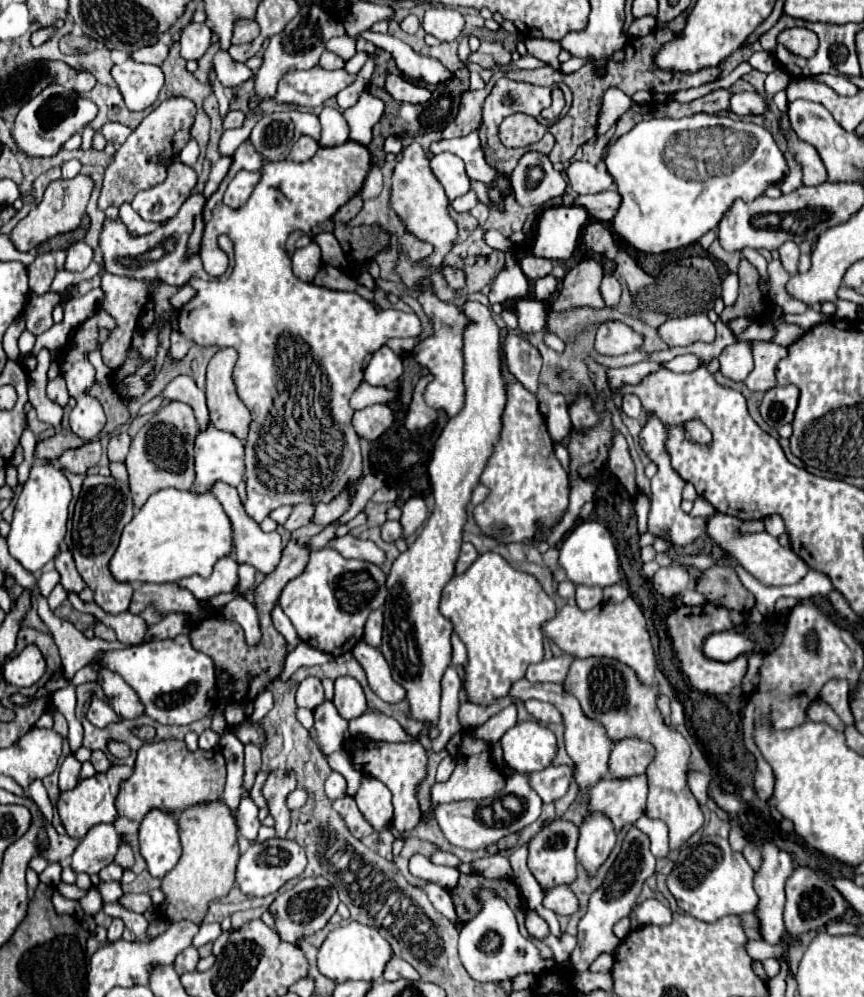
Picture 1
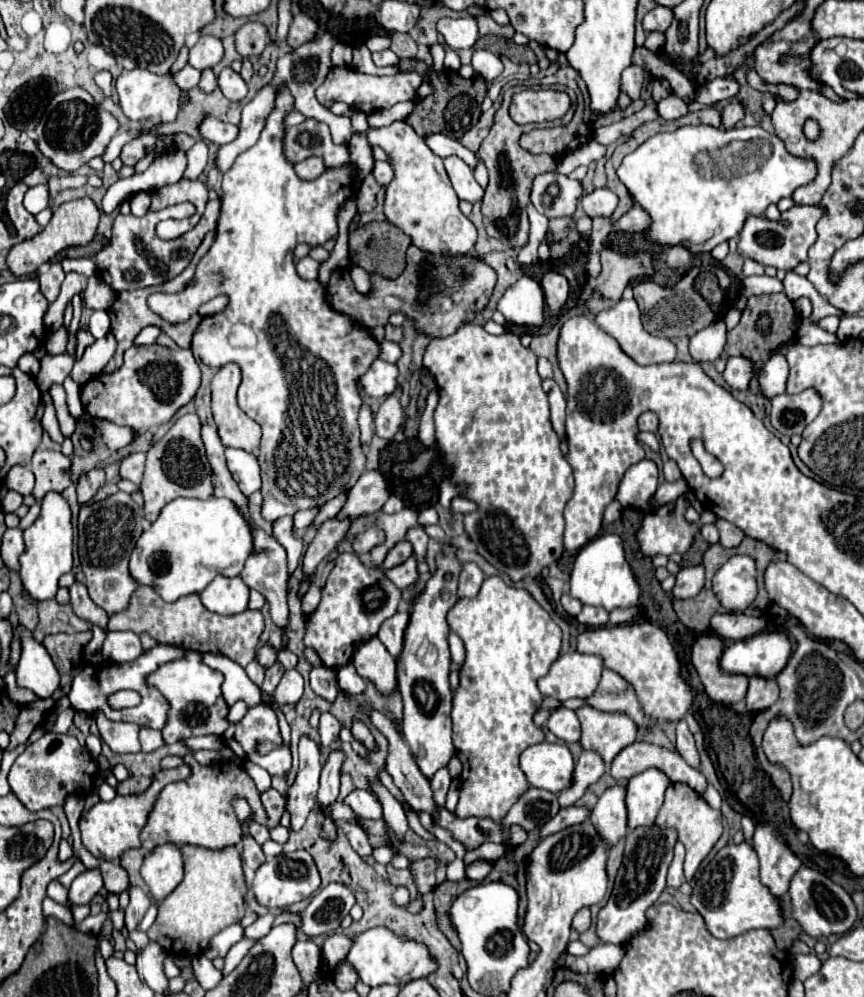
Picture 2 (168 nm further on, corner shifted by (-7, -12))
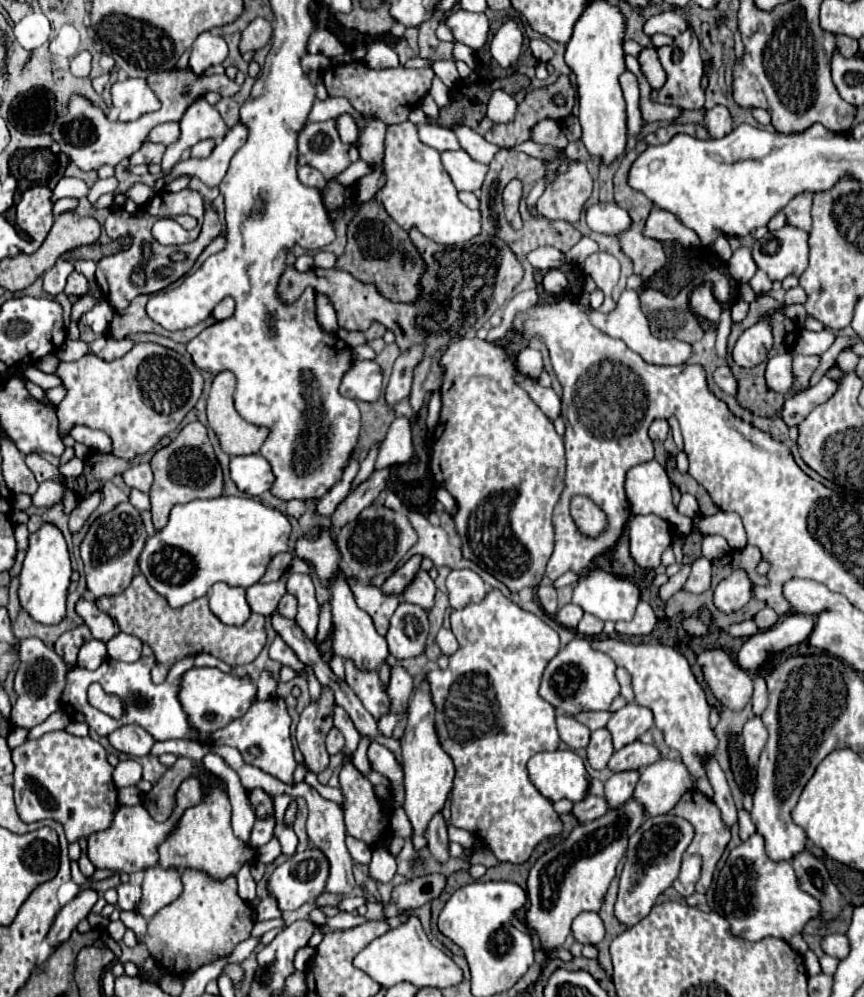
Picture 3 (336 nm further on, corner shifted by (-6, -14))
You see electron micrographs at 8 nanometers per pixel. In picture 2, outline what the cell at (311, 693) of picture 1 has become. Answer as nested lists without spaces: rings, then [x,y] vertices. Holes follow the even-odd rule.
[[[322,712],[318,730],[320,730],[322,744],[324,744],[324,746],[330,746],[330,744],[338,738],[338,734],[340,734],[340,722],[338,722],[330,712]]]

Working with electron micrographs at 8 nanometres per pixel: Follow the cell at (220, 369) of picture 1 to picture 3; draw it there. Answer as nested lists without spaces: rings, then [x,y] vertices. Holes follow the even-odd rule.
[[[219,372],[211,384],[211,392],[207,398],[207,418],[209,418],[209,426],[213,428],[213,432],[219,438],[219,444],[223,448],[223,452],[227,452],[229,456],[247,456],[247,454],[257,454],[261,444],[265,442],[269,430],[265,426],[255,426],[245,422],[235,406],[233,406],[233,390],[235,390],[235,376],[233,372]]]

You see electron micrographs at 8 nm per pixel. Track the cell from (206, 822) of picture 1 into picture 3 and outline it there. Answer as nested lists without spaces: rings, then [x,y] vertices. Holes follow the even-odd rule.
[[[183,870],[181,880],[183,894],[149,920],[145,936],[149,954],[173,976],[195,972],[205,964],[229,956],[239,942],[251,936],[255,924],[253,906],[239,898],[235,878],[219,882],[199,870]]]

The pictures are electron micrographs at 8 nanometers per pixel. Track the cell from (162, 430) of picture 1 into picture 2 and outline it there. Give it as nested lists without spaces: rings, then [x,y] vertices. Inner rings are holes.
[[[186,414],[174,422],[174,426],[150,446],[146,452],[146,470],[144,480],[140,484],[140,492],[144,494],[144,516],[154,522],[160,510],[178,496],[200,498],[206,500],[212,496],[210,484],[210,464],[204,452],[204,444],[200,438],[200,418],[196,414]]]

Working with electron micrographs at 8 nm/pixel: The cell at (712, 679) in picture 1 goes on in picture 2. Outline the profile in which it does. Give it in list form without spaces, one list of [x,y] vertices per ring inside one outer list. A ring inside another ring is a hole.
[[[702,634],[692,644],[692,664],[704,684],[706,694],[714,702],[722,704],[736,704],[746,696],[748,678],[740,674],[726,674],[722,672],[716,660],[722,656],[724,644],[718,636]]]

